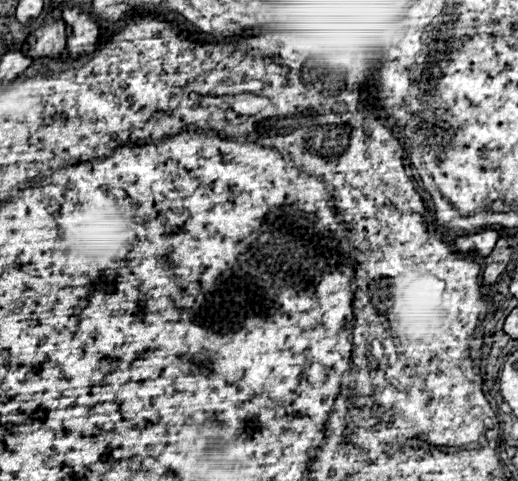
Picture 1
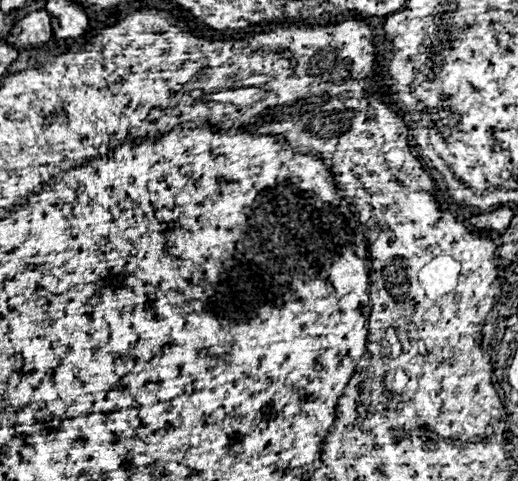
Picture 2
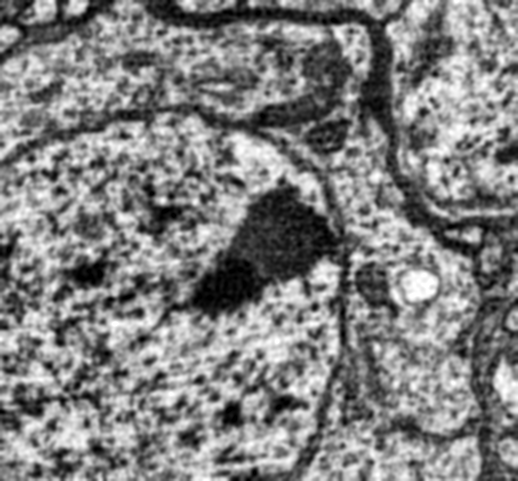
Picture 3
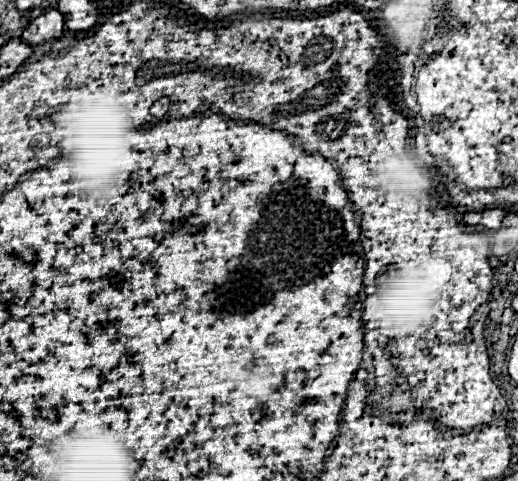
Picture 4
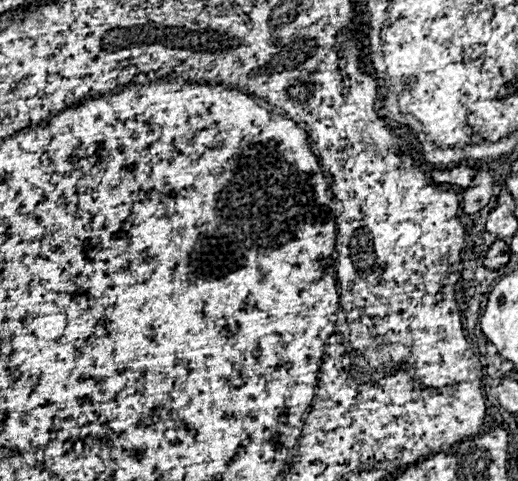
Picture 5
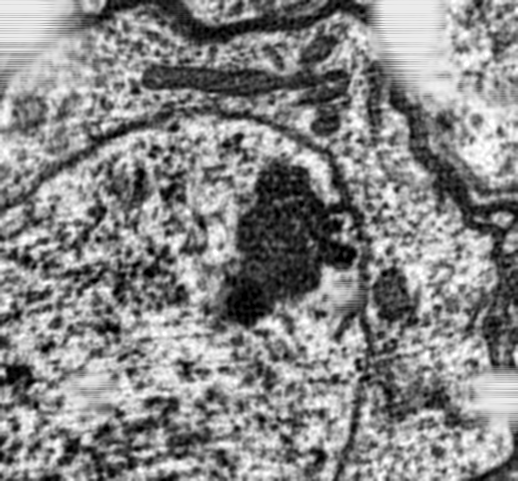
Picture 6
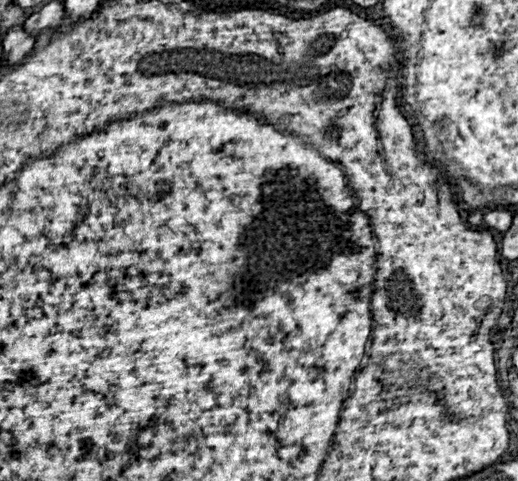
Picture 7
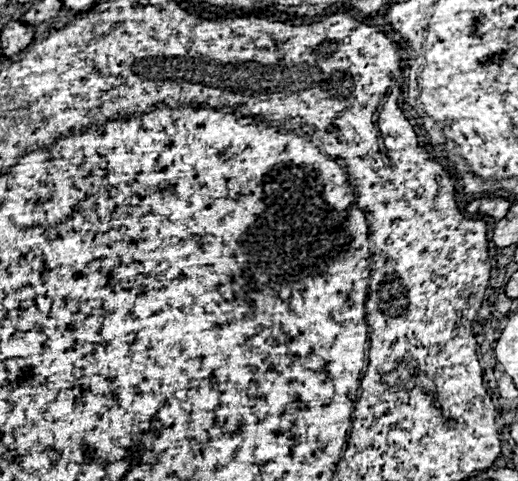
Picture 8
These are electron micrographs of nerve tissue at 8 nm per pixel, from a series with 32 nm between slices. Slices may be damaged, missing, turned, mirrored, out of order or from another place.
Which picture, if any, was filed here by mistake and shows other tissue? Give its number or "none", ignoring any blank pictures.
none

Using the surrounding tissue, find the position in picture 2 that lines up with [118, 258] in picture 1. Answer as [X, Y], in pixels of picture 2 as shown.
[124, 254]

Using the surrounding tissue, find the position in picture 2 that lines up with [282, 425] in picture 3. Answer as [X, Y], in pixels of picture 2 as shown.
[306, 418]

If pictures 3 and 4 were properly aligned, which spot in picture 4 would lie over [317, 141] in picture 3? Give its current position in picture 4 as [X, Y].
[322, 131]

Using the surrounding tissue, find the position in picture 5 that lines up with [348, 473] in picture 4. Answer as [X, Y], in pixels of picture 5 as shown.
[325, 436]

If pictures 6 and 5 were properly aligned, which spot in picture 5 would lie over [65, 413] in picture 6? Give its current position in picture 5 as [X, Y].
[49, 383]

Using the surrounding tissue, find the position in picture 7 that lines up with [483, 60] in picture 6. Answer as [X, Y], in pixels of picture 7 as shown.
[482, 66]

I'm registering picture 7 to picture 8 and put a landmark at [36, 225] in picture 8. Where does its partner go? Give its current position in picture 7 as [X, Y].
[42, 235]

